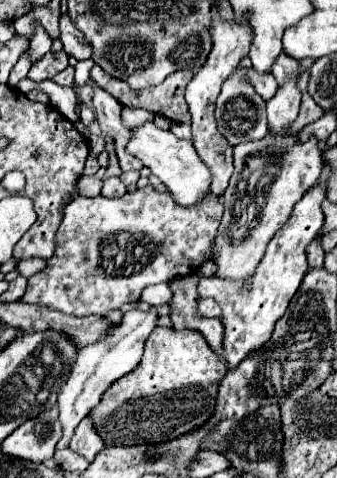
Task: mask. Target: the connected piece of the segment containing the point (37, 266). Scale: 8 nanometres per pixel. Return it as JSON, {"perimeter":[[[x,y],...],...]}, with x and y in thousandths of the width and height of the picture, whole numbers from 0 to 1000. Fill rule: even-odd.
{"perimeter":[[[107,540],[107,544],[59,544],[53,548],[53,569],[65,573],[65,577],[77,577],[77,582],[89,582],[95,573],[107,573],[107,569],[125,569],[136,561],[136,548],[131,544],[119,544],[119,540]]]}

